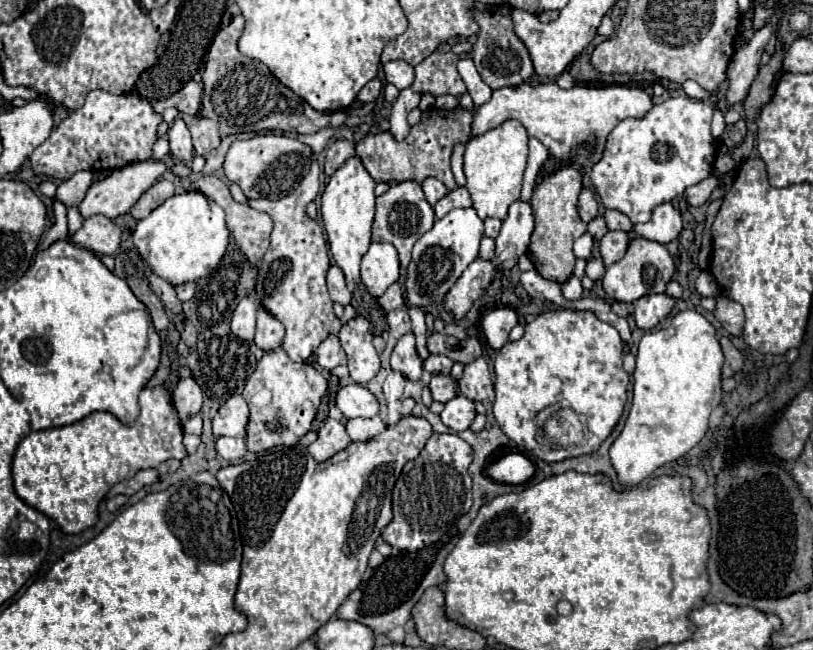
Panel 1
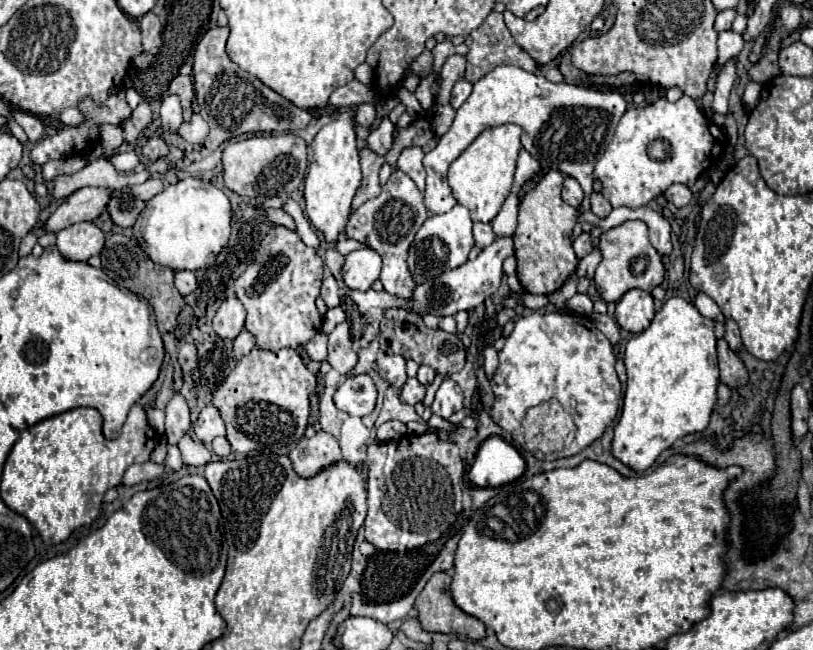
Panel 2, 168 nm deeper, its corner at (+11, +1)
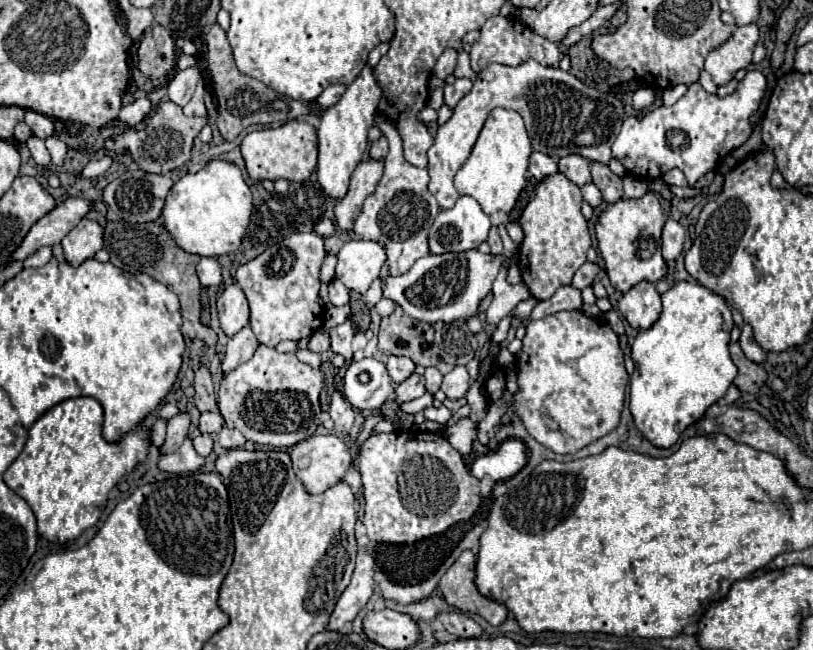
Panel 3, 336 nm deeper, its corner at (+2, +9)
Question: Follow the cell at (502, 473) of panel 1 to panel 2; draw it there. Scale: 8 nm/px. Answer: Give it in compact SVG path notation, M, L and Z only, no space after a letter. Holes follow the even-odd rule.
M492 436L480 446L476 460L468 472L468 480L476 488L504 486L520 478L524 470L526 462L520 452L500 436Z

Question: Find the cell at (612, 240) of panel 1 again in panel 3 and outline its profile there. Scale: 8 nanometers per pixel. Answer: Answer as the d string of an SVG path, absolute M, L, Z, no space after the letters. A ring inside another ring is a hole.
M585 262L573 276L573 286L577 288L585 288L589 284L593 284L595 276L601 272L601 266L595 264L595 262Z

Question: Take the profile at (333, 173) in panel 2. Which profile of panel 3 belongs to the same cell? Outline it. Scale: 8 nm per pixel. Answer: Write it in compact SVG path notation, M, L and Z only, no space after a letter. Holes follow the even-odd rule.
M365 66L361 74L355 78L353 84L347 86L341 100L327 108L325 114L319 120L317 136L319 136L319 162L317 162L317 180L323 188L323 192L333 198L341 200L345 192L349 190L349 180L353 170L363 158L363 152L367 148L367 132L373 126L373 118L377 112L377 104L381 98L381 90L373 78L373 70Z

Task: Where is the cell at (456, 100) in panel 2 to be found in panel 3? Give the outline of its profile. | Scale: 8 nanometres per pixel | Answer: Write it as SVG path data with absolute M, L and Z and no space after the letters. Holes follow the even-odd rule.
M457 78L455 84L445 86L445 104L449 104L451 108L459 104L459 100L471 90L473 82L469 78Z

